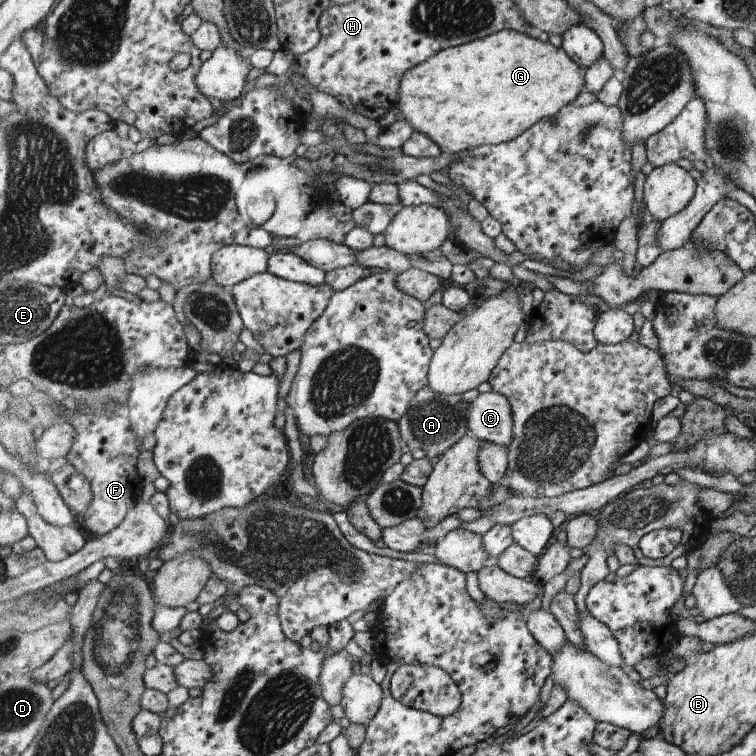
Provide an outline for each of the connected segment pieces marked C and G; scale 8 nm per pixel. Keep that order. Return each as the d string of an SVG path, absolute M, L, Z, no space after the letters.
M497 391L481 393L467 412L469 430L481 440L509 446L514 436L514 414L510 400Z
M502 30L461 46L446 48L415 66L403 76L397 105L416 131L431 137L443 153L457 155L483 145L509 142L543 119L555 116L581 96L586 87L584 72L563 47L542 42L525 32Z

